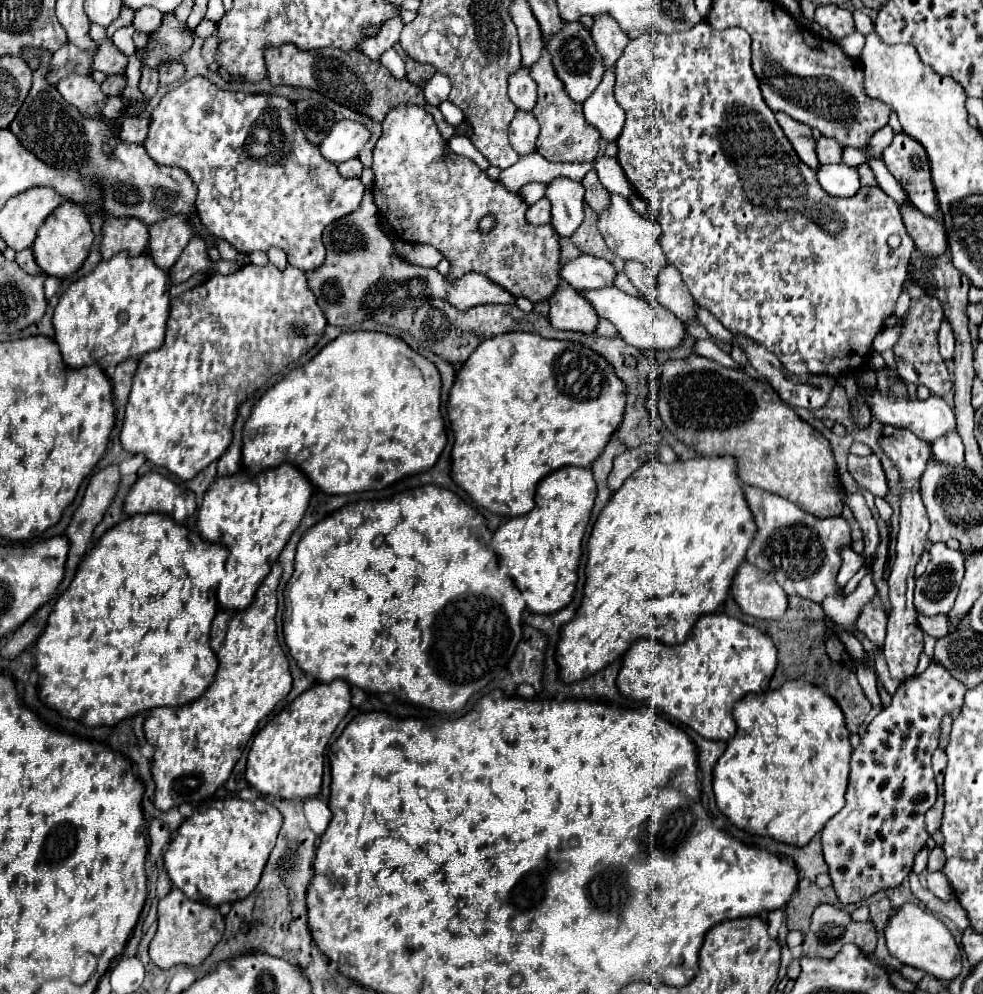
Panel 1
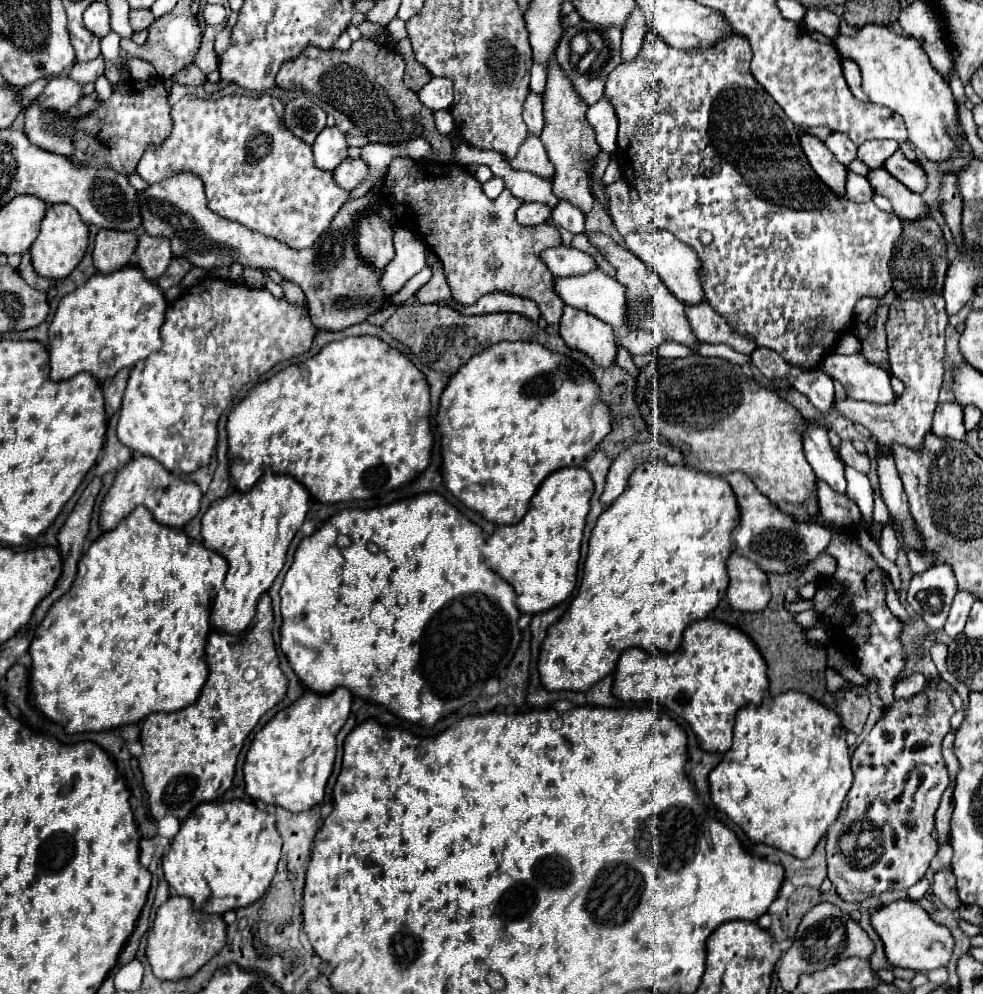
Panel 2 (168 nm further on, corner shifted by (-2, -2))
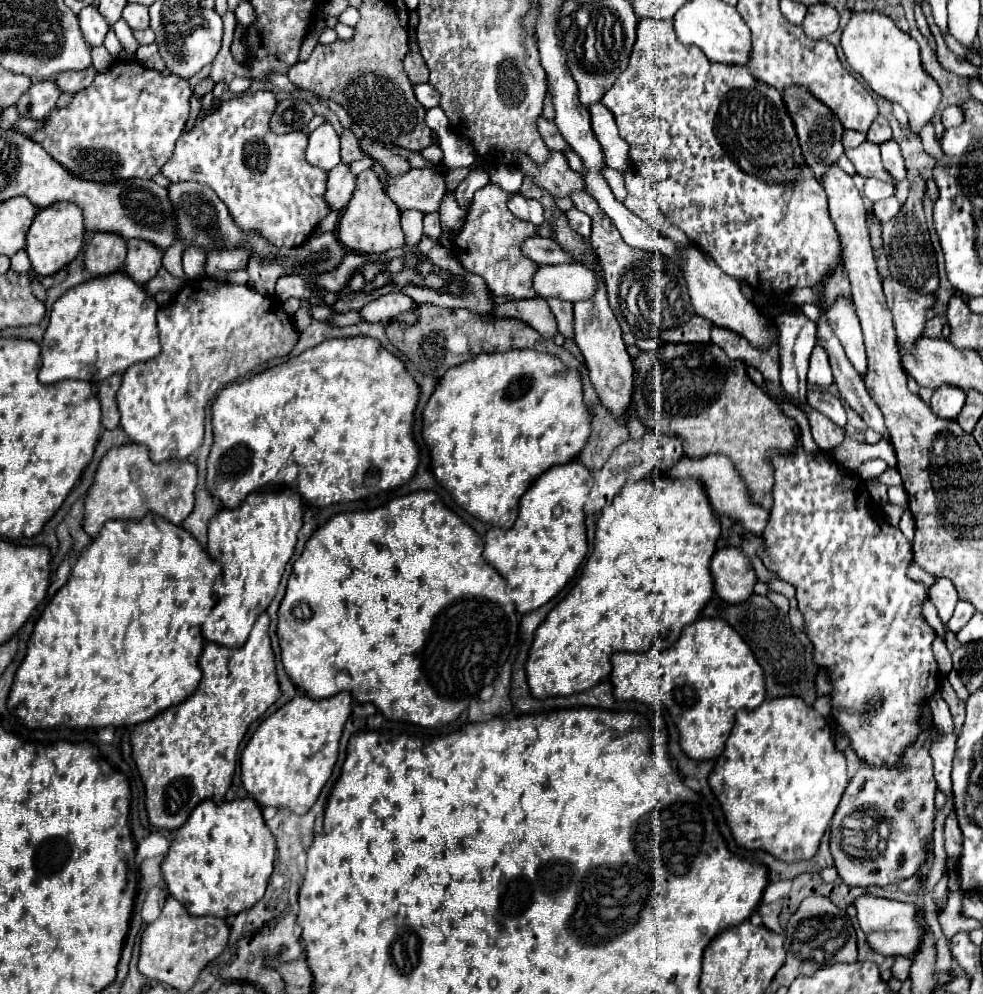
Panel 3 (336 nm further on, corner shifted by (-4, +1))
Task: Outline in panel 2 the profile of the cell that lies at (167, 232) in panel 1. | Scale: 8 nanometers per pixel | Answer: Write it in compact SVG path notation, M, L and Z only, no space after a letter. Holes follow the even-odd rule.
M141 232L137 236L137 268L143 270L143 276L147 280L157 280L167 264L171 262L171 244L167 244L167 240L163 238L153 238L147 232Z

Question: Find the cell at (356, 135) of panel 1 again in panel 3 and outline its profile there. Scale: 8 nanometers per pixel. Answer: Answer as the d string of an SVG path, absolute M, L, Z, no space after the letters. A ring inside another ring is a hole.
M329 121L319 125L309 135L307 161L315 167L325 169L325 171L331 171L341 161L341 157L339 157L339 135Z

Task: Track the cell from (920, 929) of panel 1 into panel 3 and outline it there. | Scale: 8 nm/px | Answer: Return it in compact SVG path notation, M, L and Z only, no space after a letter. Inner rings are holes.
M863 895L855 901L857 907L857 919L861 929L867 935L869 945L881 953L881 955L889 955L889 957L913 957L917 953L917 945L923 943L925 937L925 929L919 923L917 917L917 907L909 905L909 903L901 903L901 901L893 901L887 897L875 897L875 895Z

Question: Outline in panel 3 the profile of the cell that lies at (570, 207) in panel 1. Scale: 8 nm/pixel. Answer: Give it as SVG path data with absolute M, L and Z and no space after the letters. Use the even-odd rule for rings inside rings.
M569 209L569 211L567 211L567 217L569 217L571 229L573 229L575 233L581 233L581 237L587 239L589 233L591 233L591 219L589 219L589 215L585 215L585 213L577 211L577 209Z

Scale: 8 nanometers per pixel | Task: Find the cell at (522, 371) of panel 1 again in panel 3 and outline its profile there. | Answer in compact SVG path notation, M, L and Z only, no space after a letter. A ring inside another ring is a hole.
M513 349L513 351L505 351L505 353L481 353L465 363L449 369L445 373L445 377L439 381L439 385L435 387L435 393L431 395L431 399L423 411L423 439L427 441L427 445L431 449L435 479L453 495L457 505L463 507L467 513L471 513L473 517L477 517L485 523L493 523L503 529L509 529L515 523L515 517L507 517L507 515L517 513L519 499L525 495L525 491L531 487L531 483L539 475L543 475L549 467L563 465L563 463L577 459L577 455L585 447L585 441L589 441L591 417L589 417L589 409L585 409L583 403L585 401L583 401L581 375L577 375L573 369L565 369L565 365L557 357L547 355L547 353L539 353L539 351L531 351L531 349Z

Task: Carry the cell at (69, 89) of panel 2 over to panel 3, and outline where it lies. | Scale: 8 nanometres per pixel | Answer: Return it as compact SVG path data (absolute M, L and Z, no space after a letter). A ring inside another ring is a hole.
M39 81L27 89L17 101L21 117L29 119L45 119L51 109L55 109L61 91L57 89L55 81Z

